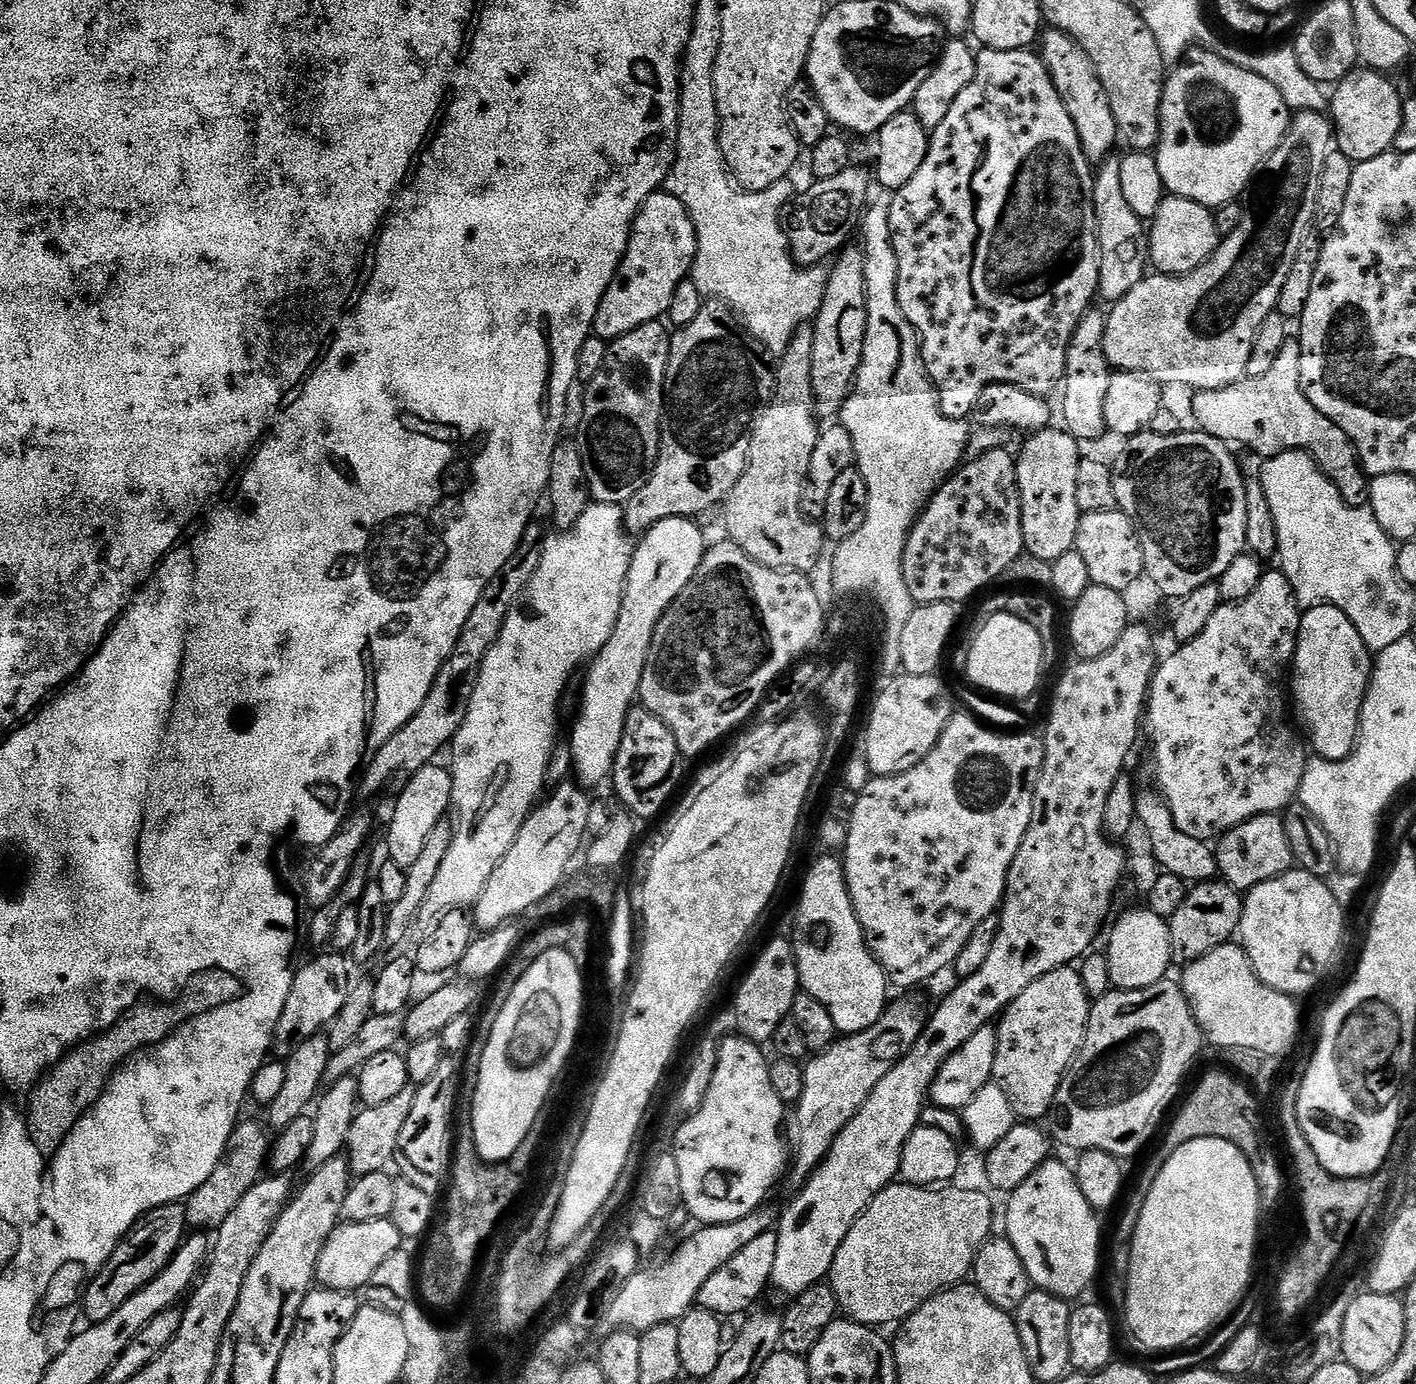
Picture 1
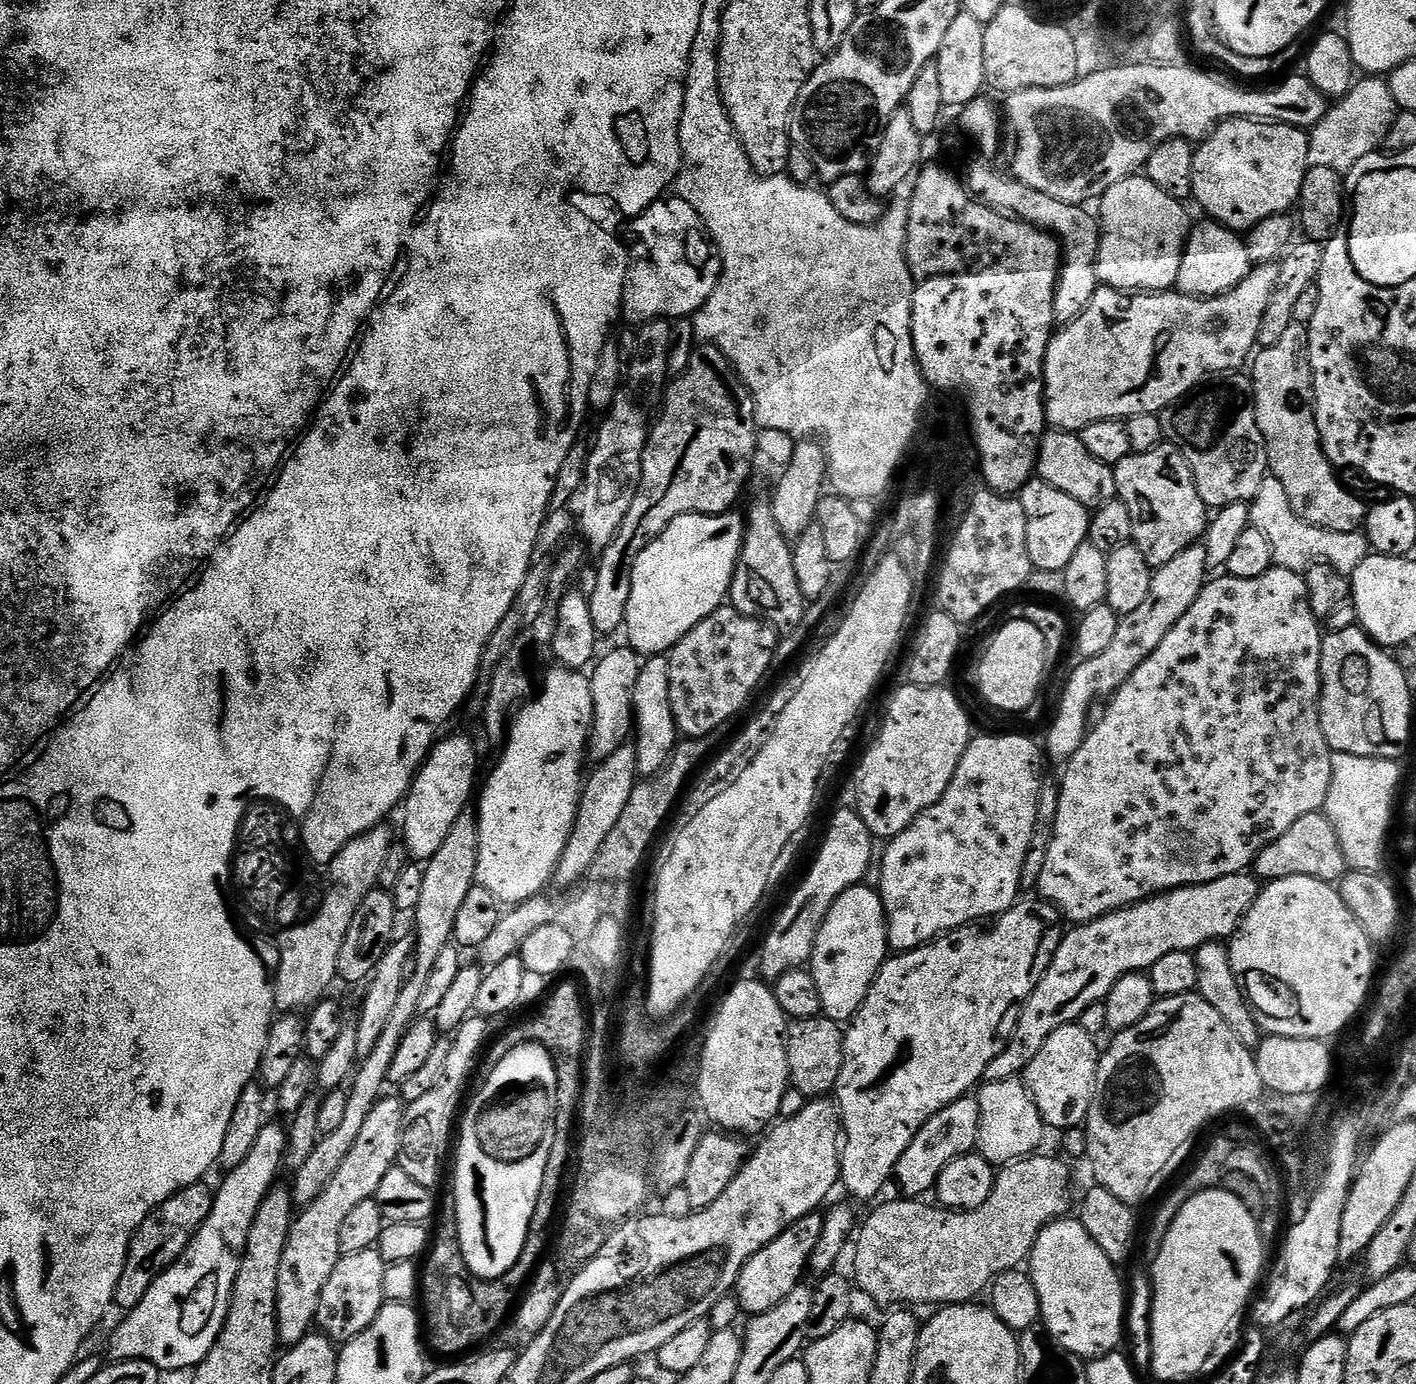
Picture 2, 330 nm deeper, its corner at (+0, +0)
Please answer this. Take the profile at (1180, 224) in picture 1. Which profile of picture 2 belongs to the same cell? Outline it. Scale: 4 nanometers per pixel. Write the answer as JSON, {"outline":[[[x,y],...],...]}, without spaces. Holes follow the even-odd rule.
{"outline":[[[1207,222],[1191,229],[1188,243],[1184,245],[1184,257],[1180,273],[1176,279],[1176,288],[1185,296],[1220,296],[1237,288],[1246,279],[1254,267],[1248,253],[1247,243],[1231,228],[1223,224]]]}

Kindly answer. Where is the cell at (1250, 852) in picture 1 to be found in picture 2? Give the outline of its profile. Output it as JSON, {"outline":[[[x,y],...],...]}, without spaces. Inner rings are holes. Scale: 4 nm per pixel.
{"outline":[[[1323,811],[1306,814],[1306,818],[1298,818],[1298,822],[1294,822],[1294,826],[1290,826],[1290,830],[1282,834],[1282,838],[1274,838],[1274,842],[1270,842],[1260,851],[1254,865],[1255,875],[1264,882],[1305,876],[1335,885],[1347,871],[1349,866],[1342,854],[1338,834],[1334,834],[1334,826],[1330,826]]]}

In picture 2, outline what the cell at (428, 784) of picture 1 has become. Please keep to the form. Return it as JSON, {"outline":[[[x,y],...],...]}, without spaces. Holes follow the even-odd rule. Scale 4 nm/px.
{"outline":[[[448,736],[437,739],[432,745],[432,751],[428,753],[427,760],[420,766],[419,772],[416,773],[415,778],[412,779],[412,786],[408,790],[408,795],[402,804],[402,813],[404,812],[404,837],[402,837],[402,843],[408,850],[408,855],[413,861],[426,862],[431,858],[433,854],[438,850],[438,846],[442,846],[442,842],[446,842],[446,834],[450,834],[450,829],[454,827],[454,822],[458,819],[458,814],[462,814],[469,807],[468,799],[473,799],[474,793],[478,788],[478,780],[476,784],[476,771],[480,768],[480,756],[476,753],[476,744],[468,736]]]}

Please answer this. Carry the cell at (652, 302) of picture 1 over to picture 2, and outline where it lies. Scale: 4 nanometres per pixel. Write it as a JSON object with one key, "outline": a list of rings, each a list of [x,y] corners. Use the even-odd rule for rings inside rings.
{"outline":[[[668,194],[661,199],[654,201],[641,216],[635,217],[634,225],[635,224],[637,244],[634,245],[633,248],[630,248],[630,263],[628,266],[628,273],[626,274],[626,282],[624,283],[624,302],[622,305],[623,319],[628,319],[629,322],[627,323],[629,325],[640,326],[645,322],[654,320],[669,320],[675,322],[681,318],[694,317],[697,310],[708,301],[710,294],[714,294],[714,290],[720,281],[720,269],[722,267],[720,254],[717,252],[716,246],[712,242],[712,237],[709,236],[708,231],[704,228],[702,218],[698,218],[698,210],[694,210],[694,206],[690,206],[690,202],[686,202],[680,196]]]}

